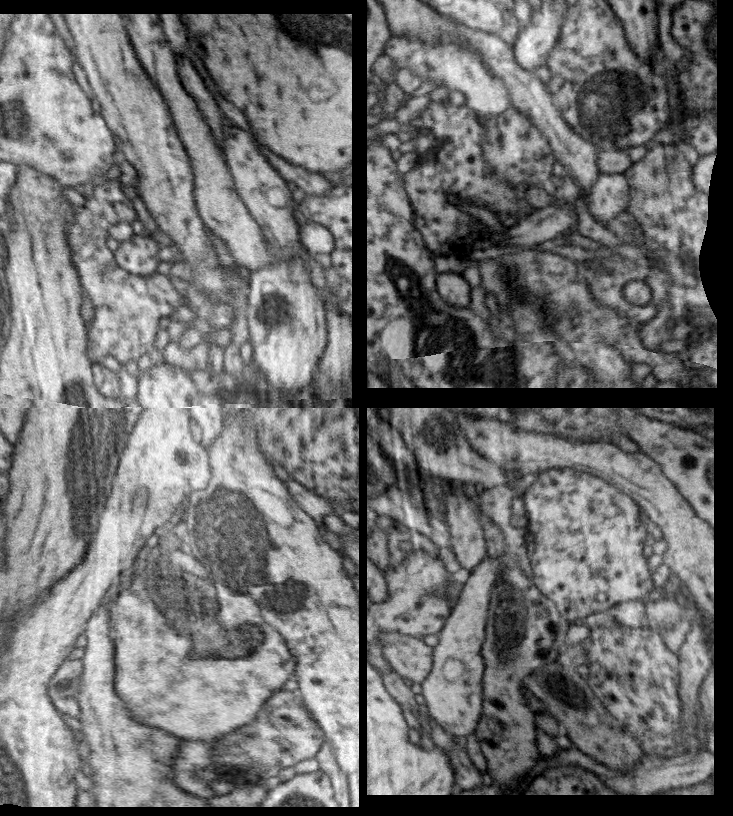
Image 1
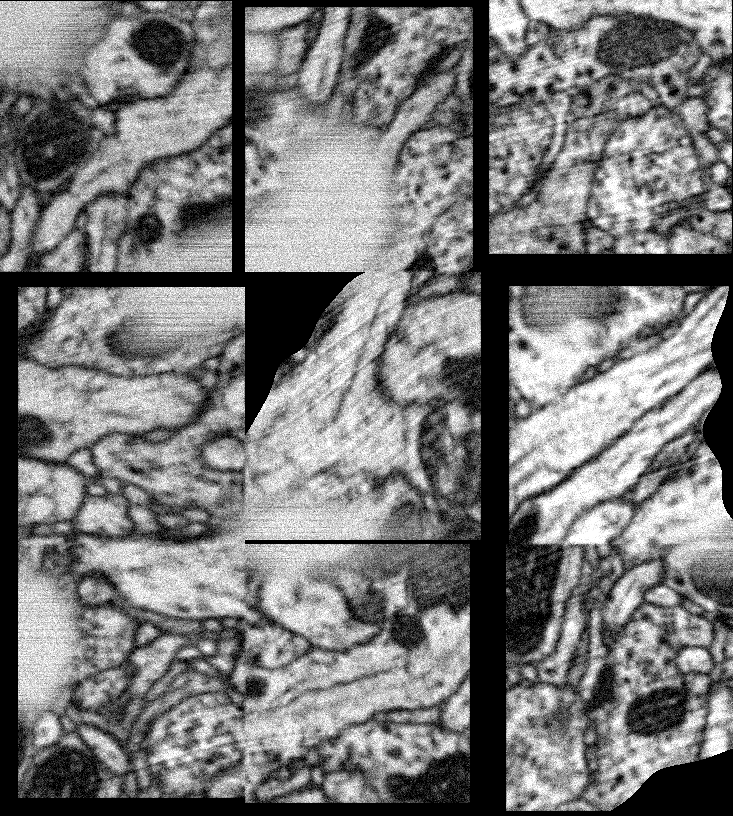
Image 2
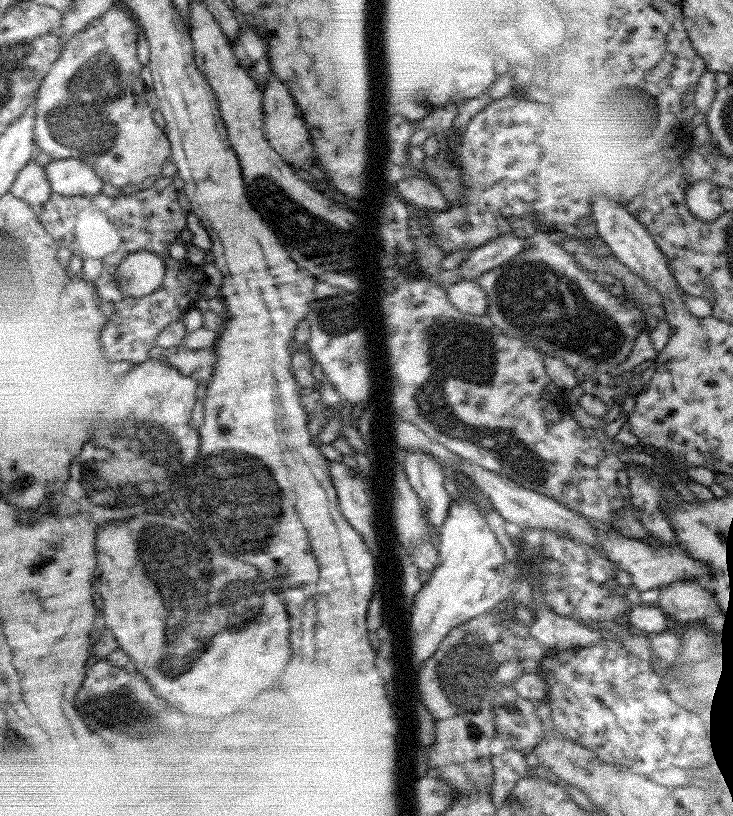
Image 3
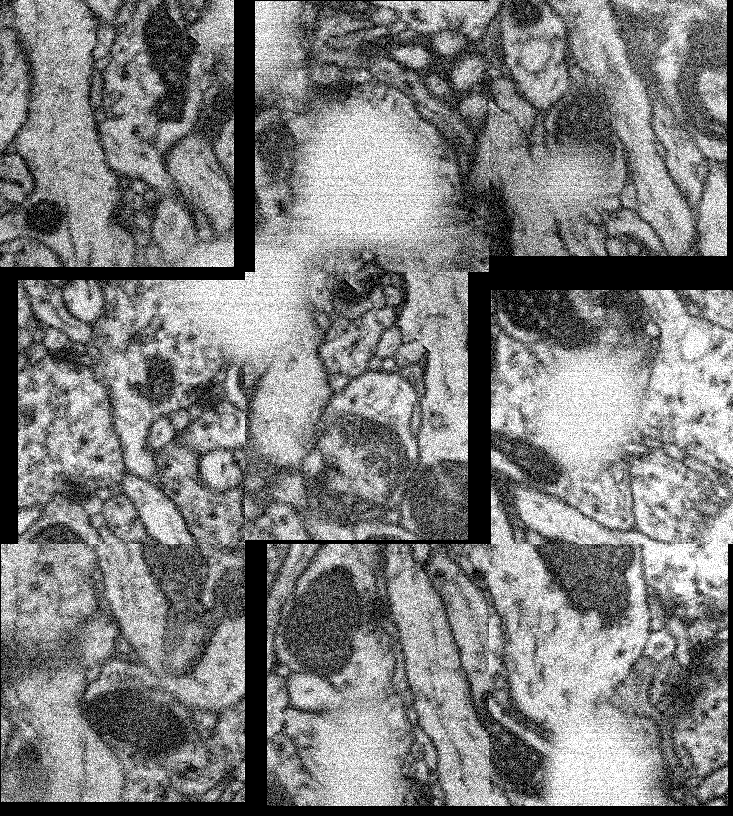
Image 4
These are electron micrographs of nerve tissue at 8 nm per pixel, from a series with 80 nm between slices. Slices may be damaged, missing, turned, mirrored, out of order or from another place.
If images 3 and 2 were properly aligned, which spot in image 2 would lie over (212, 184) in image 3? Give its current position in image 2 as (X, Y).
(523, 457)

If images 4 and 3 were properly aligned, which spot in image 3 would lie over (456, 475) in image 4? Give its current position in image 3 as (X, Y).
(238, 463)

